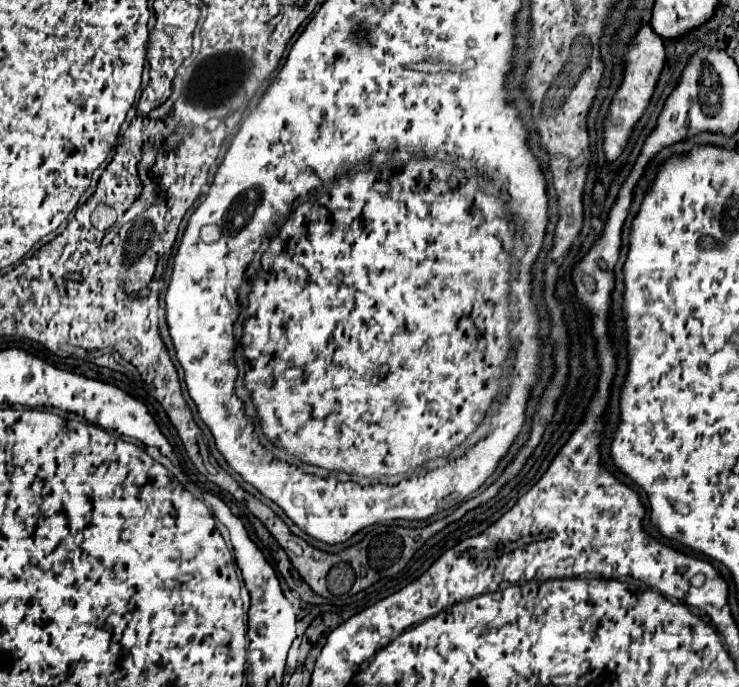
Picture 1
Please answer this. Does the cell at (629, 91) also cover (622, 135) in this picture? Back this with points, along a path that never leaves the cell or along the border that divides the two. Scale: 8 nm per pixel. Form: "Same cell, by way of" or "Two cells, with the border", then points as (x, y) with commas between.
Same cell, by way of (634, 112)

